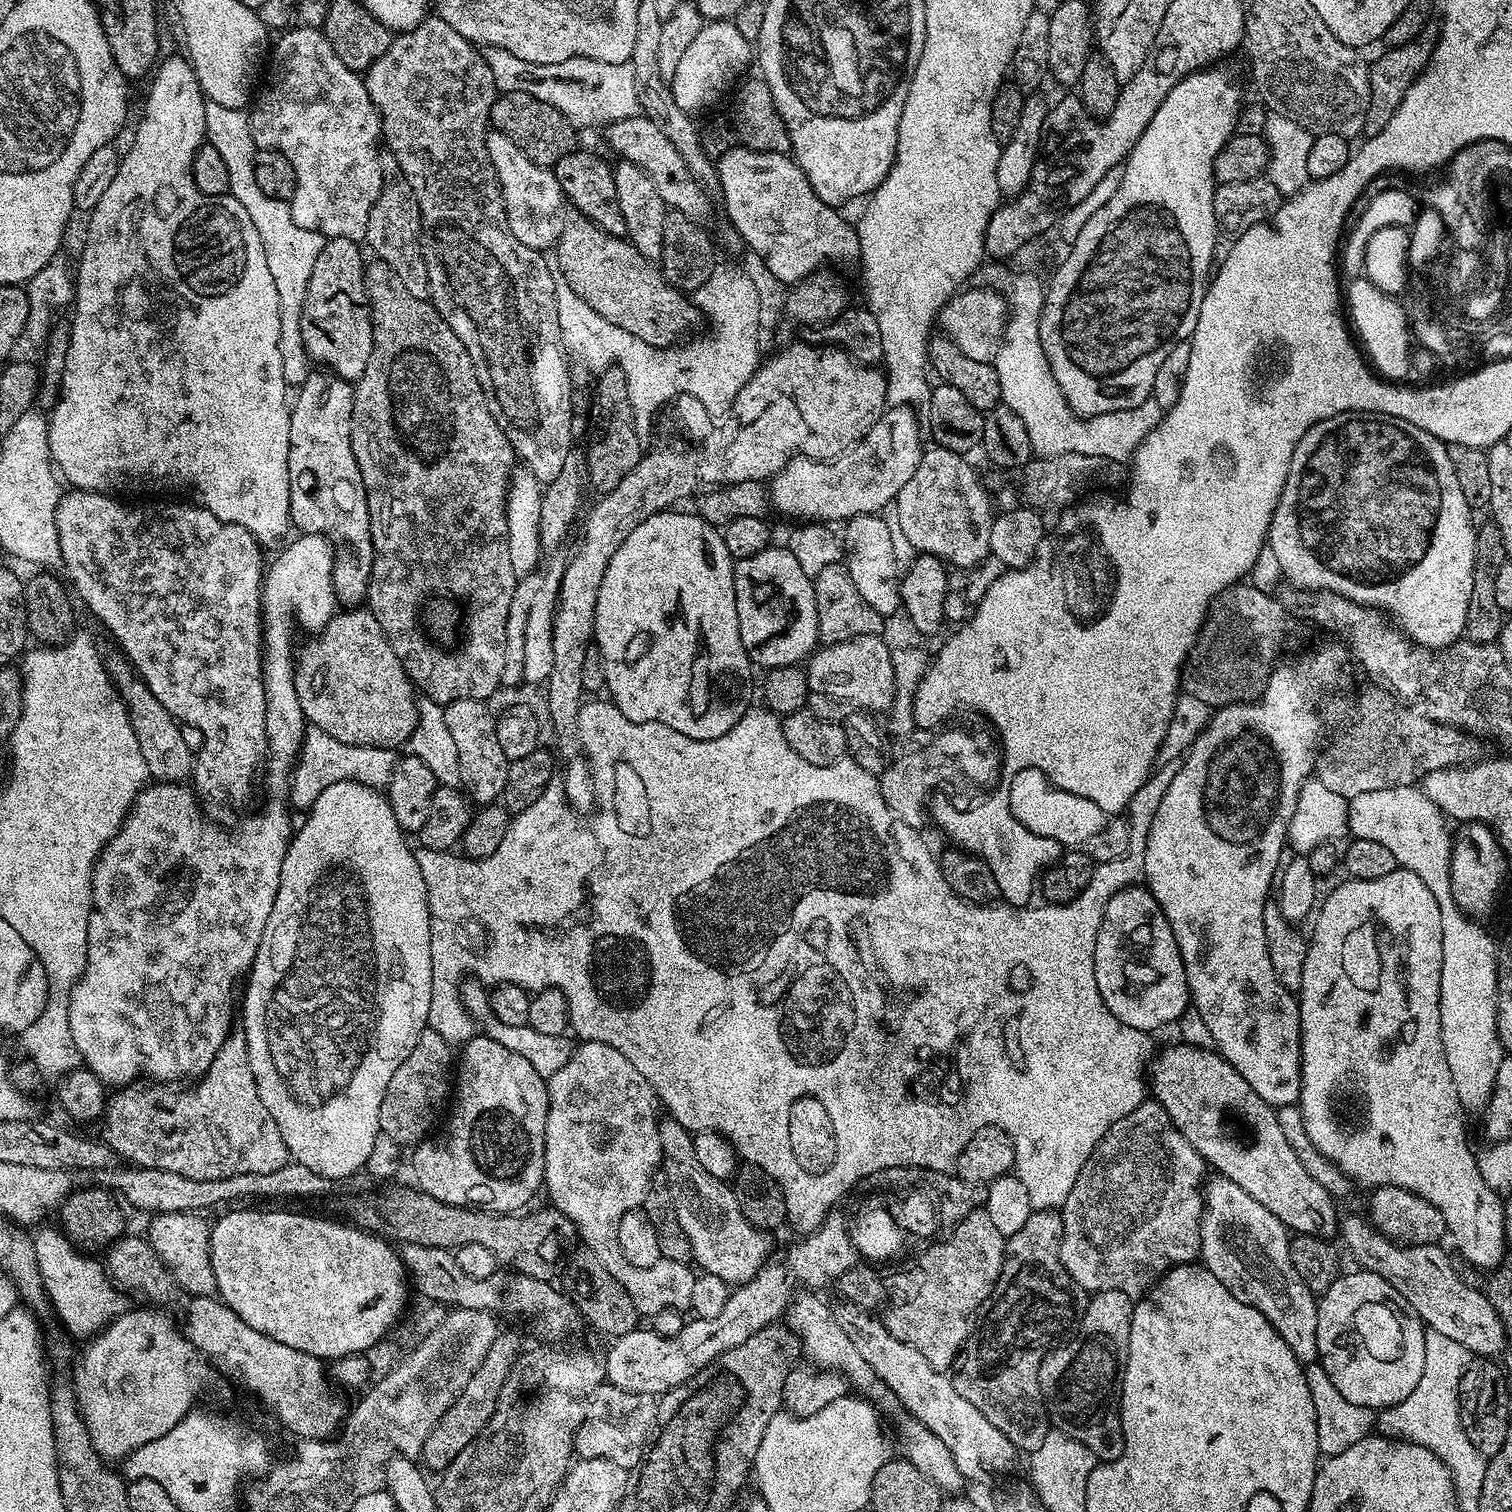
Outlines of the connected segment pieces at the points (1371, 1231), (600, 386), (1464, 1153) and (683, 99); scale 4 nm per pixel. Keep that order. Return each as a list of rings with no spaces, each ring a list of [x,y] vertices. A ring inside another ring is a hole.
[[[1348,1216],[1345,1220],[1343,1217],[1338,1224],[1338,1236],[1344,1239],[1349,1254],[1363,1271],[1378,1274],[1390,1282],[1431,1331],[1462,1342],[1473,1357],[1496,1358],[1505,1351],[1504,1327],[1494,1306],[1481,1289],[1466,1286],[1458,1278],[1453,1257],[1448,1257],[1440,1244],[1397,1242],[1380,1232],[1371,1220],[1360,1216]]]
[[[608,366],[604,373],[596,380],[596,429],[592,432],[592,441],[589,442],[588,448],[586,447],[586,455],[588,458],[588,482],[589,485],[594,489],[597,488],[597,493],[603,494],[614,490],[614,486],[618,486],[618,482],[622,482],[622,478],[626,478],[626,474],[630,474],[630,470],[634,470],[634,466],[639,462],[642,449],[640,449],[640,444],[642,444],[642,438],[636,432],[636,414],[632,411],[632,404],[628,401],[628,387],[626,386],[626,376],[618,367]]]
[[[1397,867],[1396,871],[1387,874],[1386,877],[1377,878],[1373,881],[1362,881],[1351,878],[1345,879],[1345,881],[1345,884],[1338,885],[1328,897],[1323,897],[1322,903],[1319,905],[1318,911],[1314,916],[1314,919],[1316,918],[1316,925],[1312,928],[1312,940],[1310,936],[1310,939],[1307,941],[1308,953],[1306,954],[1306,962],[1302,966],[1302,982],[1300,983],[1298,993],[1298,999],[1300,1001],[1300,1098],[1298,1107],[1300,1109],[1302,1122],[1306,1126],[1306,1134],[1310,1134],[1310,1142],[1312,1145],[1326,1158],[1330,1158],[1330,1162],[1334,1166],[1338,1166],[1338,1170],[1345,1172],[1357,1185],[1368,1184],[1367,1187],[1369,1189],[1381,1188],[1382,1186],[1398,1186],[1402,1190],[1410,1190],[1414,1194],[1418,1194],[1418,1198],[1426,1198],[1426,1202],[1430,1202],[1430,1206],[1434,1206],[1442,1214],[1447,1235],[1449,1237],[1453,1236],[1453,1238],[1456,1239],[1458,1247],[1465,1248],[1465,1250],[1468,1251],[1468,1253],[1466,1253],[1468,1263],[1481,1270],[1495,1270],[1504,1257],[1504,1210],[1506,1204],[1505,1201],[1500,1201],[1503,1200],[1501,1193],[1490,1190],[1490,1186],[1486,1186],[1486,1182],[1480,1173],[1480,1161],[1477,1153],[1475,1151],[1472,1153],[1472,1148],[1468,1145],[1468,1128],[1464,1125],[1466,1109],[1458,1098],[1458,1090],[1454,1090],[1454,1078],[1450,1078],[1450,1066],[1446,1066],[1446,1054],[1442,1050],[1442,1034],[1440,1033],[1442,914],[1438,910],[1438,902],[1434,902],[1434,894],[1430,890],[1430,886],[1426,882],[1422,882],[1422,878],[1418,878],[1418,874],[1414,874],[1409,868]]]
[[[732,20],[704,22],[695,35],[694,42],[690,43],[679,59],[678,70],[670,83],[674,102],[678,102],[682,111],[689,114],[697,114],[696,112],[702,111],[703,108],[718,103],[723,98],[724,91],[729,87],[728,92],[748,72],[746,70],[751,60],[753,63],[753,41],[742,38],[741,31]]]

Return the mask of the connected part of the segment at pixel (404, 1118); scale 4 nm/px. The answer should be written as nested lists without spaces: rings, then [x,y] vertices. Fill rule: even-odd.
[[[427,1027],[424,1033],[414,1042],[414,1050],[394,1070],[394,1078],[390,1078],[390,1086],[386,1086],[386,1094],[382,1098],[380,1111],[380,1131],[383,1135],[394,1138],[401,1146],[415,1146],[429,1135],[432,1123],[450,1096],[450,1073],[454,1068],[453,1045],[442,1038],[434,1029]]]

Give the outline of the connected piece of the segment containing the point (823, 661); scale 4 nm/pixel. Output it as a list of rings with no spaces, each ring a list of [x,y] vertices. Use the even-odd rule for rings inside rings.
[[[879,635],[817,647],[806,661],[809,693],[821,692],[868,712],[887,713],[895,702],[895,678],[889,651]]]

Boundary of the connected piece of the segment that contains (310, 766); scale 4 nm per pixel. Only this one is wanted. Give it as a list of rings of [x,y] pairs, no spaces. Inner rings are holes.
[[[309,727],[304,733],[304,742],[300,745],[300,755],[296,758],[290,777],[291,807],[293,809],[301,808],[301,810],[311,808],[318,798],[318,794],[322,794],[322,790],[326,790],[326,786],[334,786],[334,782],[343,780],[357,780],[359,784],[365,784],[371,788],[387,789],[396,769],[397,759],[397,753],[391,748],[367,748],[338,742],[338,738],[330,738],[330,734]]]

